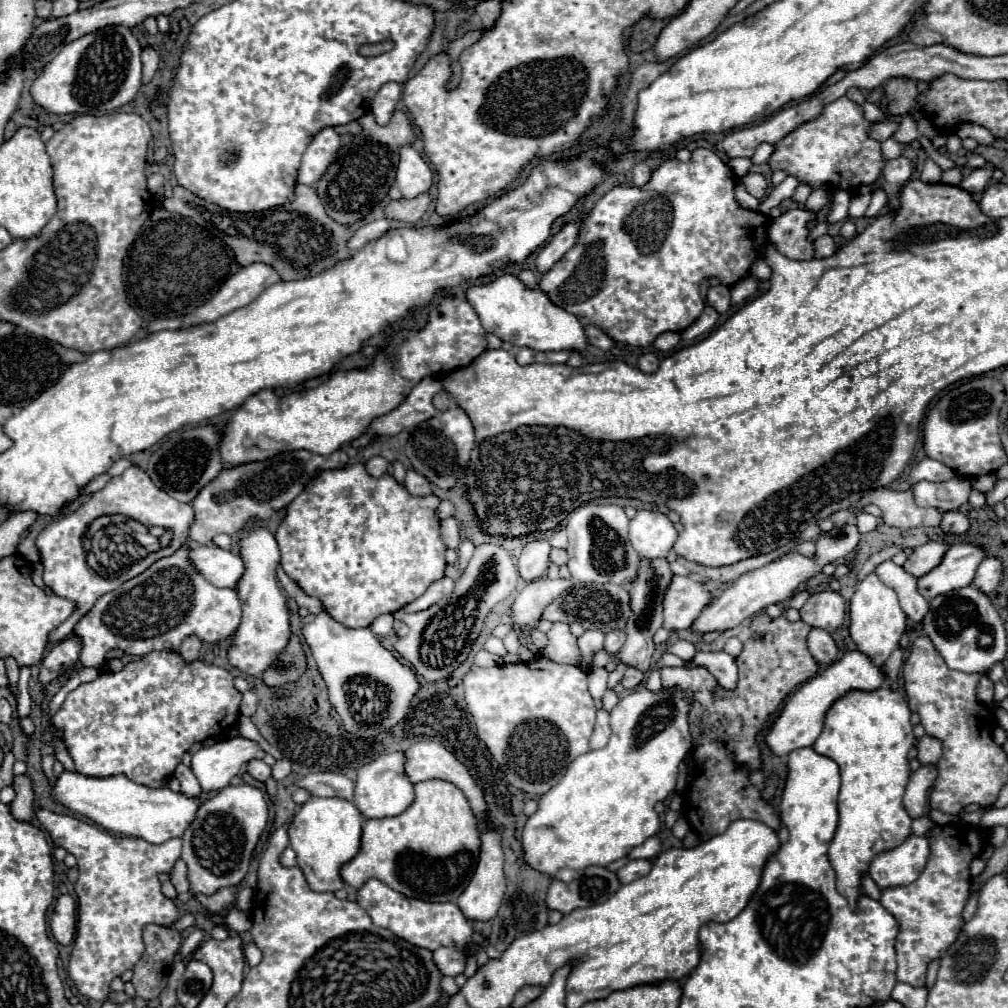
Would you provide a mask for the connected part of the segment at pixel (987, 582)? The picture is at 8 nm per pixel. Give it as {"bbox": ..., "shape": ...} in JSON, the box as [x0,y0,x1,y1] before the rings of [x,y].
{"bbox":[974,557,1002,593],"shape":[[[988,557],[980,563],[976,577],[974,577],[974,587],[978,587],[982,593],[990,593],[998,587],[1002,577],[1002,563],[996,557]]]}

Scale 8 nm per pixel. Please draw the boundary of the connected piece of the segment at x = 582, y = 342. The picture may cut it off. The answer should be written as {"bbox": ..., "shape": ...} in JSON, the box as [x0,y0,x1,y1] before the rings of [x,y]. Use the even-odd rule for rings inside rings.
{"bbox":[468,275,586,357],"shape":[[[500,275],[496,281],[470,287],[468,303],[478,313],[486,333],[494,333],[514,347],[528,347],[534,351],[572,351],[586,357],[586,335],[582,323],[564,309],[556,307],[540,289],[528,289],[514,275]]]}

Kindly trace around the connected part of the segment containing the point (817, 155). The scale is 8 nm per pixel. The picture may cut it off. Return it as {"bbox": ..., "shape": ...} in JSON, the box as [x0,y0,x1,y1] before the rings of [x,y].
{"bbox":[770,97,914,211],"shape":[[[840,97],[834,103],[826,105],[822,113],[796,127],[782,141],[774,145],[774,153],[770,157],[770,169],[782,169],[788,175],[796,177],[800,183],[810,187],[838,187],[856,191],[860,185],[874,185],[878,177],[884,177],[884,185],[880,185],[888,195],[888,209],[898,211],[900,207],[900,191],[910,181],[914,165],[906,157],[884,159],[880,151],[880,141],[870,137],[870,129],[874,123],[864,119],[862,105],[850,101],[848,97]]]}

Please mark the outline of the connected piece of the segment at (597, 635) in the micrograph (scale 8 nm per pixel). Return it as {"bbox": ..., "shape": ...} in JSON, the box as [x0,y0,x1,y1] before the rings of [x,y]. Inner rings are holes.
{"bbox":[578,629,604,671],"shape":[[[590,629],[590,631],[584,631],[584,635],[578,639],[578,645],[580,645],[580,651],[582,651],[582,665],[580,669],[582,671],[588,671],[592,667],[592,657],[596,651],[600,651],[600,647],[604,647],[604,633],[598,631],[598,629]]]}

